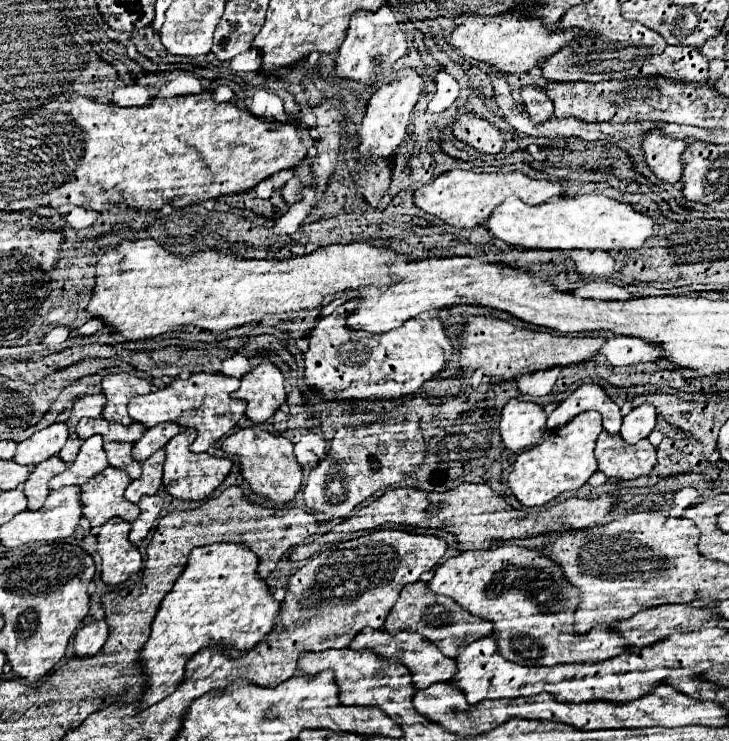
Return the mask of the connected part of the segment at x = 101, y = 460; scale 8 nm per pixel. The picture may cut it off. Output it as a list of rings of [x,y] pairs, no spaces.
[[[92,435],[82,443],[76,461],[72,465],[68,465],[68,469],[64,473],[50,479],[48,487],[60,489],[64,485],[84,485],[84,483],[88,483],[88,479],[92,479],[94,475],[104,471],[108,465],[110,463],[102,449],[102,437]]]

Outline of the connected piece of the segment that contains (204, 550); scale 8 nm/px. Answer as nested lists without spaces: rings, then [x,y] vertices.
[[[212,543],[204,547],[196,547],[190,557],[184,573],[176,581],[174,589],[164,597],[156,619],[152,623],[152,633],[148,643],[142,647],[140,661],[142,669],[148,675],[148,689],[142,697],[142,707],[150,707],[164,697],[172,695],[180,681],[184,679],[184,665],[188,659],[202,647],[208,647],[210,641],[214,645],[224,645],[232,653],[238,651],[248,651],[252,649],[258,641],[262,641],[272,629],[274,621],[280,617],[280,607],[282,603],[272,597],[270,587],[262,577],[258,577],[258,557],[256,553],[246,547],[244,543]]]

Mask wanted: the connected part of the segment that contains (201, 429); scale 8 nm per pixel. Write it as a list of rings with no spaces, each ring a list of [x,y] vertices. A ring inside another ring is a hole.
[[[192,373],[188,379],[176,377],[164,389],[156,389],[148,395],[132,397],[128,403],[128,413],[134,421],[154,427],[162,421],[174,421],[182,427],[192,427],[198,431],[196,441],[190,445],[190,451],[204,453],[210,445],[214,445],[220,437],[228,435],[232,427],[236,427],[238,419],[246,411],[246,403],[242,399],[232,399],[232,391],[238,391],[240,379],[228,377],[224,373]]]

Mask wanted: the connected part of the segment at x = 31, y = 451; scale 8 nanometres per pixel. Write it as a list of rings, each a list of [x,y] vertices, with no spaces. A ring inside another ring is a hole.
[[[52,423],[42,431],[36,431],[32,437],[18,443],[14,461],[20,465],[38,465],[40,461],[58,455],[68,439],[66,423]]]

